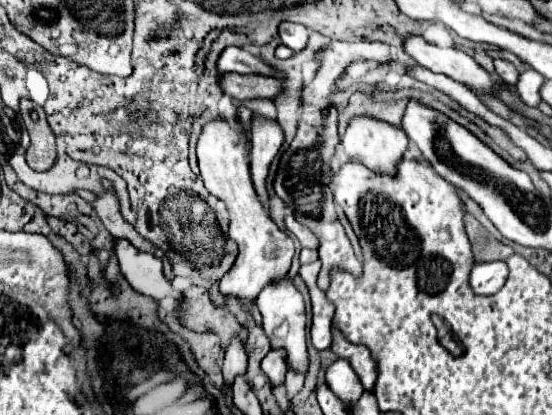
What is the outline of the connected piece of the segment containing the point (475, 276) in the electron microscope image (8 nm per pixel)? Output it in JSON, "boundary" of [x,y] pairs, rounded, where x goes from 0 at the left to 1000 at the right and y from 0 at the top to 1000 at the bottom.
{"boundary":[[[913,629],[888,634],[859,634],[851,653],[851,692],[862,711],[891,711],[917,682],[920,643]]]}

